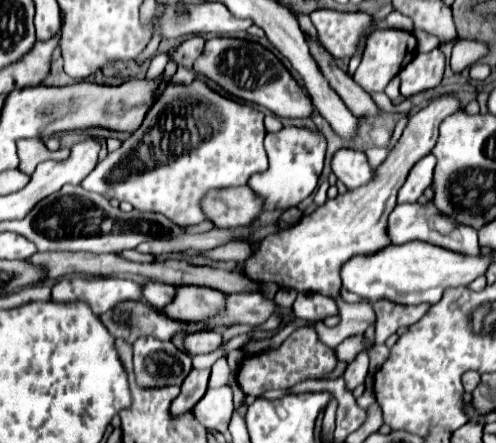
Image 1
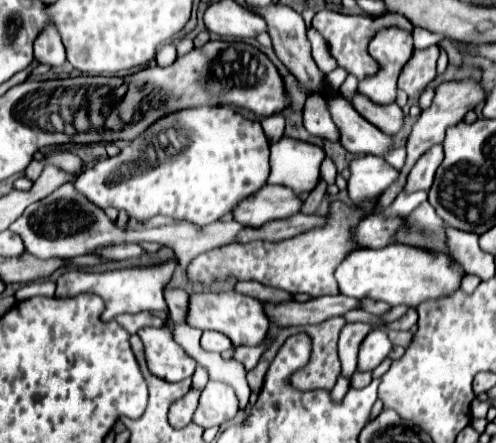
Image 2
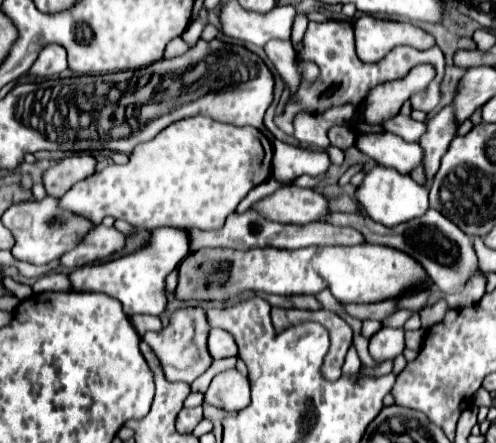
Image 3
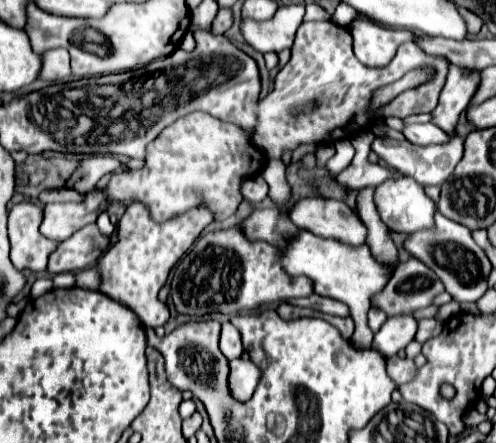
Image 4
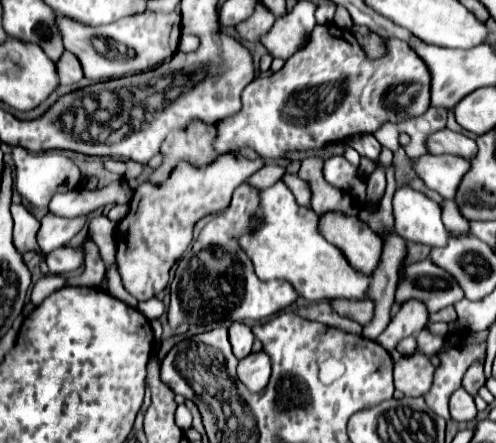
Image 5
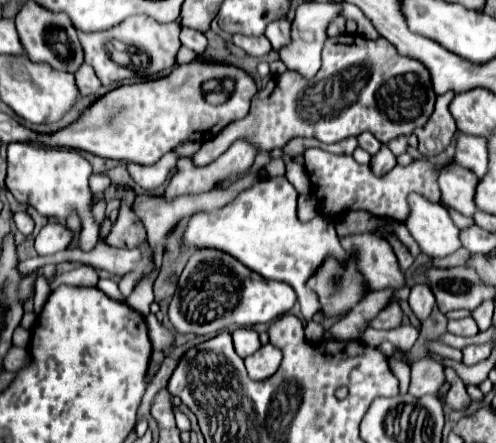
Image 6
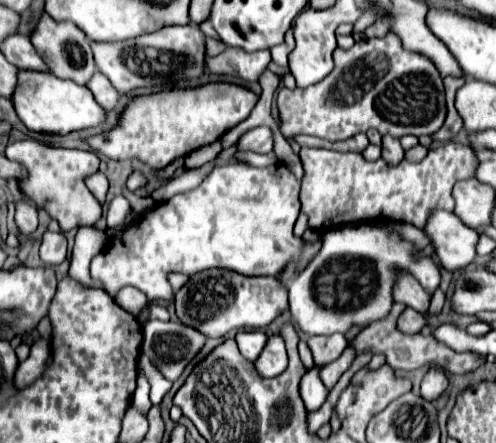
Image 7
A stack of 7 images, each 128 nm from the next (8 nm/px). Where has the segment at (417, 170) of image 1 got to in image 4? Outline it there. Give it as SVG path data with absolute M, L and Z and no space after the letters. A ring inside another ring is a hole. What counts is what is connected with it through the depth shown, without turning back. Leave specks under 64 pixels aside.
M450 64L446 86L440 92L440 102L432 112L432 124L442 128L444 132L452 132L454 136L458 116L468 108L470 98L476 92L478 80L480 80L478 72L464 74L464 70Z

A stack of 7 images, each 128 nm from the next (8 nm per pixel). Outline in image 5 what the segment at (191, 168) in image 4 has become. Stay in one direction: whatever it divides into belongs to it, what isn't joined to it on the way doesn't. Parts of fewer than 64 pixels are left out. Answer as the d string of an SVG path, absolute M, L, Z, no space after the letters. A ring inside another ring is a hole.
M194 120L188 124L188 128L170 132L160 146L164 160L160 168L146 176L146 182L160 186L180 162L188 162L192 166L212 164L212 160L218 158L214 150L216 134L216 124L206 124L202 120ZM52 212L44 214L42 218L42 226L38 230L38 244L42 248L44 254L68 244L86 224L86 216L78 216L78 218L64 218L64 216L56 216Z

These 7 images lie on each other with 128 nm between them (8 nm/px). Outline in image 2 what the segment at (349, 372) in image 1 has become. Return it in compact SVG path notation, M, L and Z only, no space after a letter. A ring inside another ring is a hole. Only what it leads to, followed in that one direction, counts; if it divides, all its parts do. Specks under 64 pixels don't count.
M383 328L373 329L360 344L358 352L358 372L368 372L374 370L392 350L392 342L388 340Z

